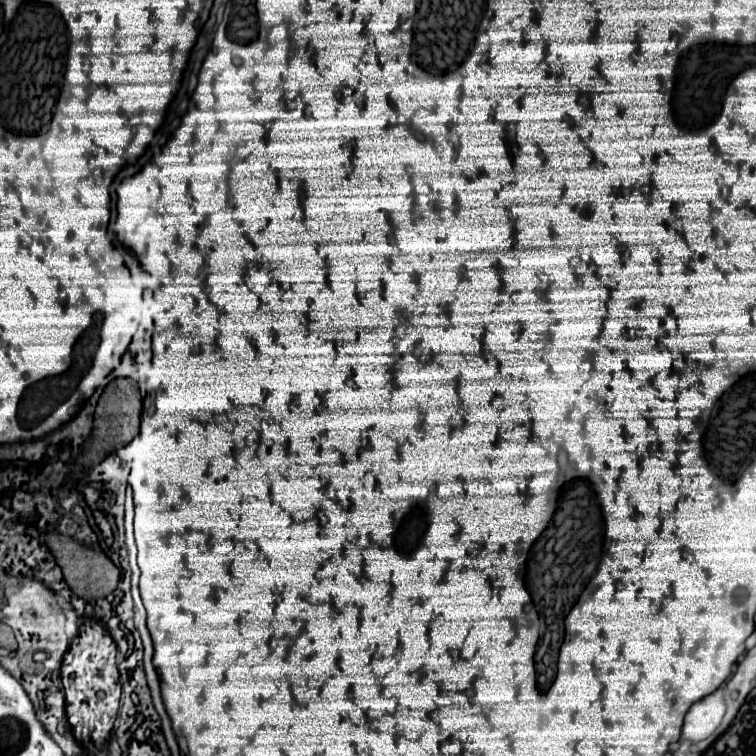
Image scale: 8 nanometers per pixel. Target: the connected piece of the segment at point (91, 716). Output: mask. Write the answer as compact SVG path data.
M84 621L78 637L70 645L70 649L68 649L68 653L64 655L64 661L62 661L62 683L64 683L64 691L66 691L68 723L72 727L72 733L76 737L76 741L88 753L94 753L96 747L102 747L108 741L108 737L112 733L112 727L114 727L114 721L116 721L116 715L118 715L120 681L118 681L118 669L116 669L116 659L114 657L116 657L116 643L112 641L110 633L94 621Z

